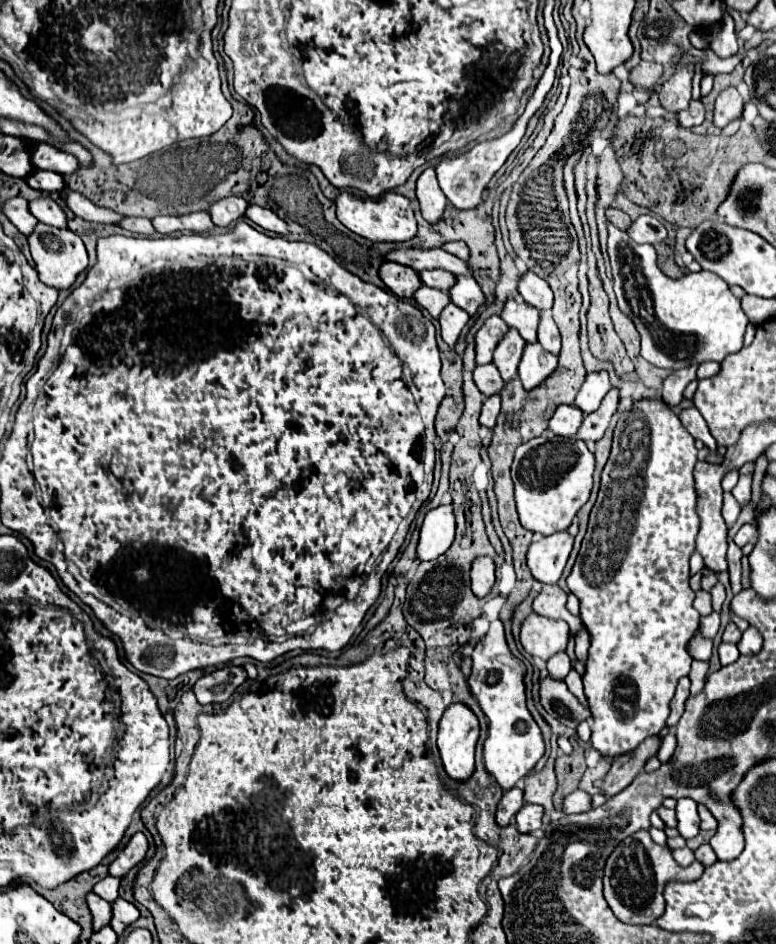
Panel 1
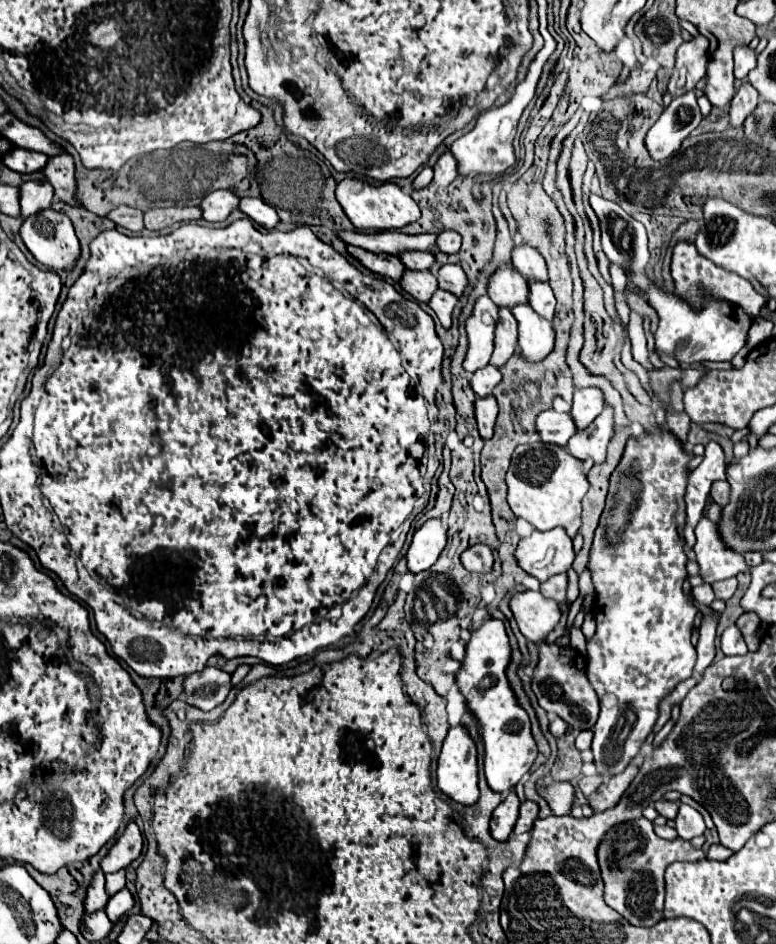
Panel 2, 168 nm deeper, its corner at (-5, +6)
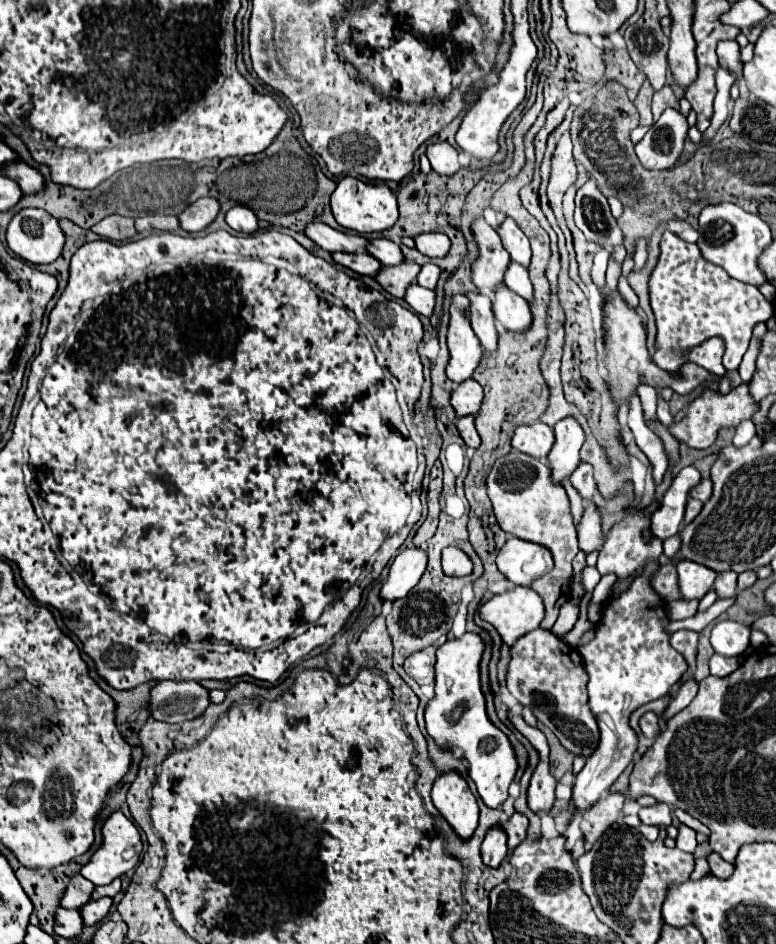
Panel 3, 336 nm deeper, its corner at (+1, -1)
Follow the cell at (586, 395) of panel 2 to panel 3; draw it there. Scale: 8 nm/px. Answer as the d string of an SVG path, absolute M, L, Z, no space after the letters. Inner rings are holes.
M565 418L557 422L553 430L555 430L555 442L547 460L551 468L551 480L563 486L563 480L567 480L581 462L579 450L583 446L585 434L573 418Z

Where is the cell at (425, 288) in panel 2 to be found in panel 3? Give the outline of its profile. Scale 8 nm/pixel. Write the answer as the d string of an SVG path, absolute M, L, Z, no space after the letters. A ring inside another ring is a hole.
M405 260L405 262L401 262L401 264L397 264L397 266L383 266L383 268L375 274L375 280L377 280L377 282L383 286L383 290L387 290L391 296L403 298L407 286L415 282L419 270L421 270L419 264Z

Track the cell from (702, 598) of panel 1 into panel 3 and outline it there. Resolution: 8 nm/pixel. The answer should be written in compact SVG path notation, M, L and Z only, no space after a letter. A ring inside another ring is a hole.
M675 600L671 604L667 604L669 608L669 618L671 620L683 620L683 618L689 618L689 616L695 616L697 610L699 610L699 600Z

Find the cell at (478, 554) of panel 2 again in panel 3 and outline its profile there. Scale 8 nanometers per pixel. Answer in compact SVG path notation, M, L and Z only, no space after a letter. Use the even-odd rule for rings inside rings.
M455 546L443 548L441 568L443 568L445 576L467 576L473 570L467 554L461 548L455 548Z

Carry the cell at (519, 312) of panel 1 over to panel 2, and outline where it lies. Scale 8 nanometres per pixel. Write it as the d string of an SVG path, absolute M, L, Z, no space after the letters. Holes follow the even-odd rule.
M511 265L499 267L489 281L489 297L499 305L513 309L515 305L527 305L527 281Z

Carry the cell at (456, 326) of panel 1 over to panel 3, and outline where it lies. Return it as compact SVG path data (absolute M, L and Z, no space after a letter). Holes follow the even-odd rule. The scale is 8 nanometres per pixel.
M411 284L405 292L405 298L403 298L417 314L423 314L423 316L431 316L433 308L435 308L435 292L433 290L427 290L427 288L421 288L419 284Z

